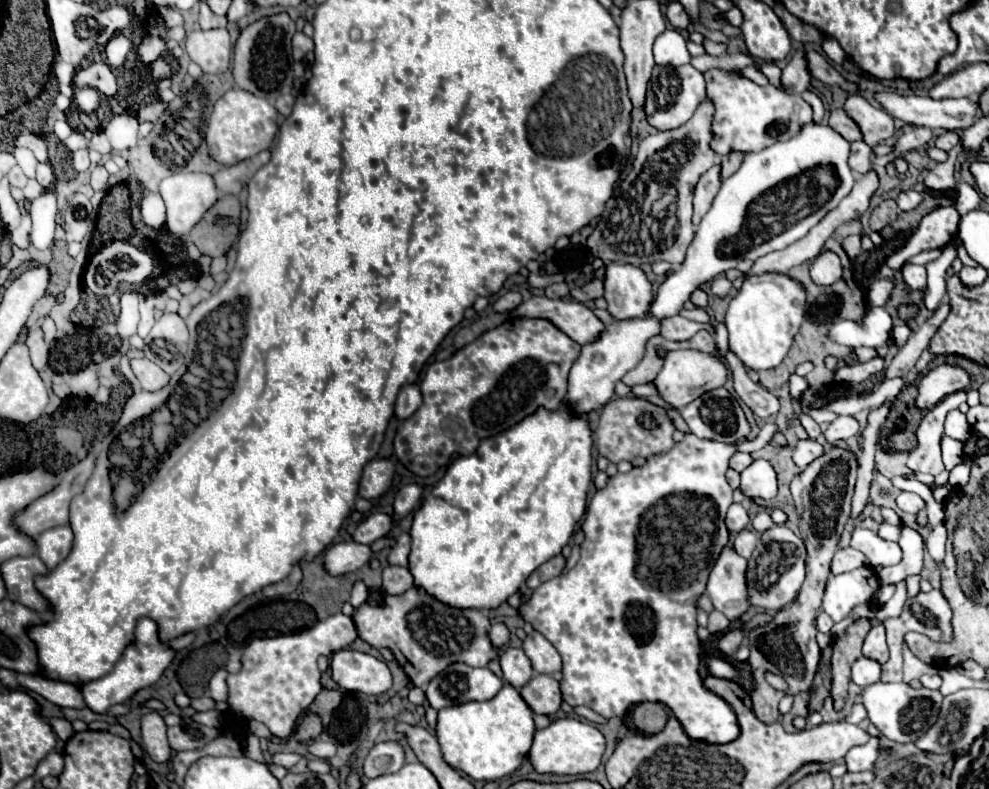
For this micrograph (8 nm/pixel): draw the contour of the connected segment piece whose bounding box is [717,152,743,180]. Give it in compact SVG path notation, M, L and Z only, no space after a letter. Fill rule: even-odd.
M733 152L731 156L721 156L717 162L721 166L721 180L729 178L733 172L737 172L737 168L741 166L743 156L739 156L739 152Z

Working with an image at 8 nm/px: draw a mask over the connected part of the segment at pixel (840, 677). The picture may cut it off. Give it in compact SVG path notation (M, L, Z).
M867 618L857 620L847 628L847 632L833 642L831 656L831 700L833 708L841 710L847 700L847 686L851 676L851 664L861 656L863 636L867 636L871 622Z

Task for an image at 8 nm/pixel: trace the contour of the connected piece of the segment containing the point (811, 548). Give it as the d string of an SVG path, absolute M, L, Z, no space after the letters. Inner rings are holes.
M833 446L819 460L813 460L791 482L791 494L795 500L795 508L799 512L799 530L807 546L807 576L797 594L797 600L793 600L789 608L779 610L769 624L757 626L747 634L749 664L755 678L755 690L751 692L751 700L753 700L755 716L765 724L773 724L779 720L777 704L781 700L781 694L775 696L777 690L765 682L765 672L783 676L793 694L807 692L811 688L811 682L819 664L819 654L821 654L815 642L815 632L817 632L815 620L821 608L821 598L825 592L827 578L831 574L829 570L831 558L837 550L837 542L843 532L843 526L851 514L855 476L857 476L855 452Z

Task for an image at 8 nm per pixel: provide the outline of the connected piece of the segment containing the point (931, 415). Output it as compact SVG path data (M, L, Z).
M959 390L955 394L949 394L939 404L935 404L919 422L916 431L917 446L913 452L909 452L907 466L911 470L927 472L933 476L939 476L943 472L943 462L940 440L943 436L943 422L949 410L957 408L963 400L967 400L967 390Z

